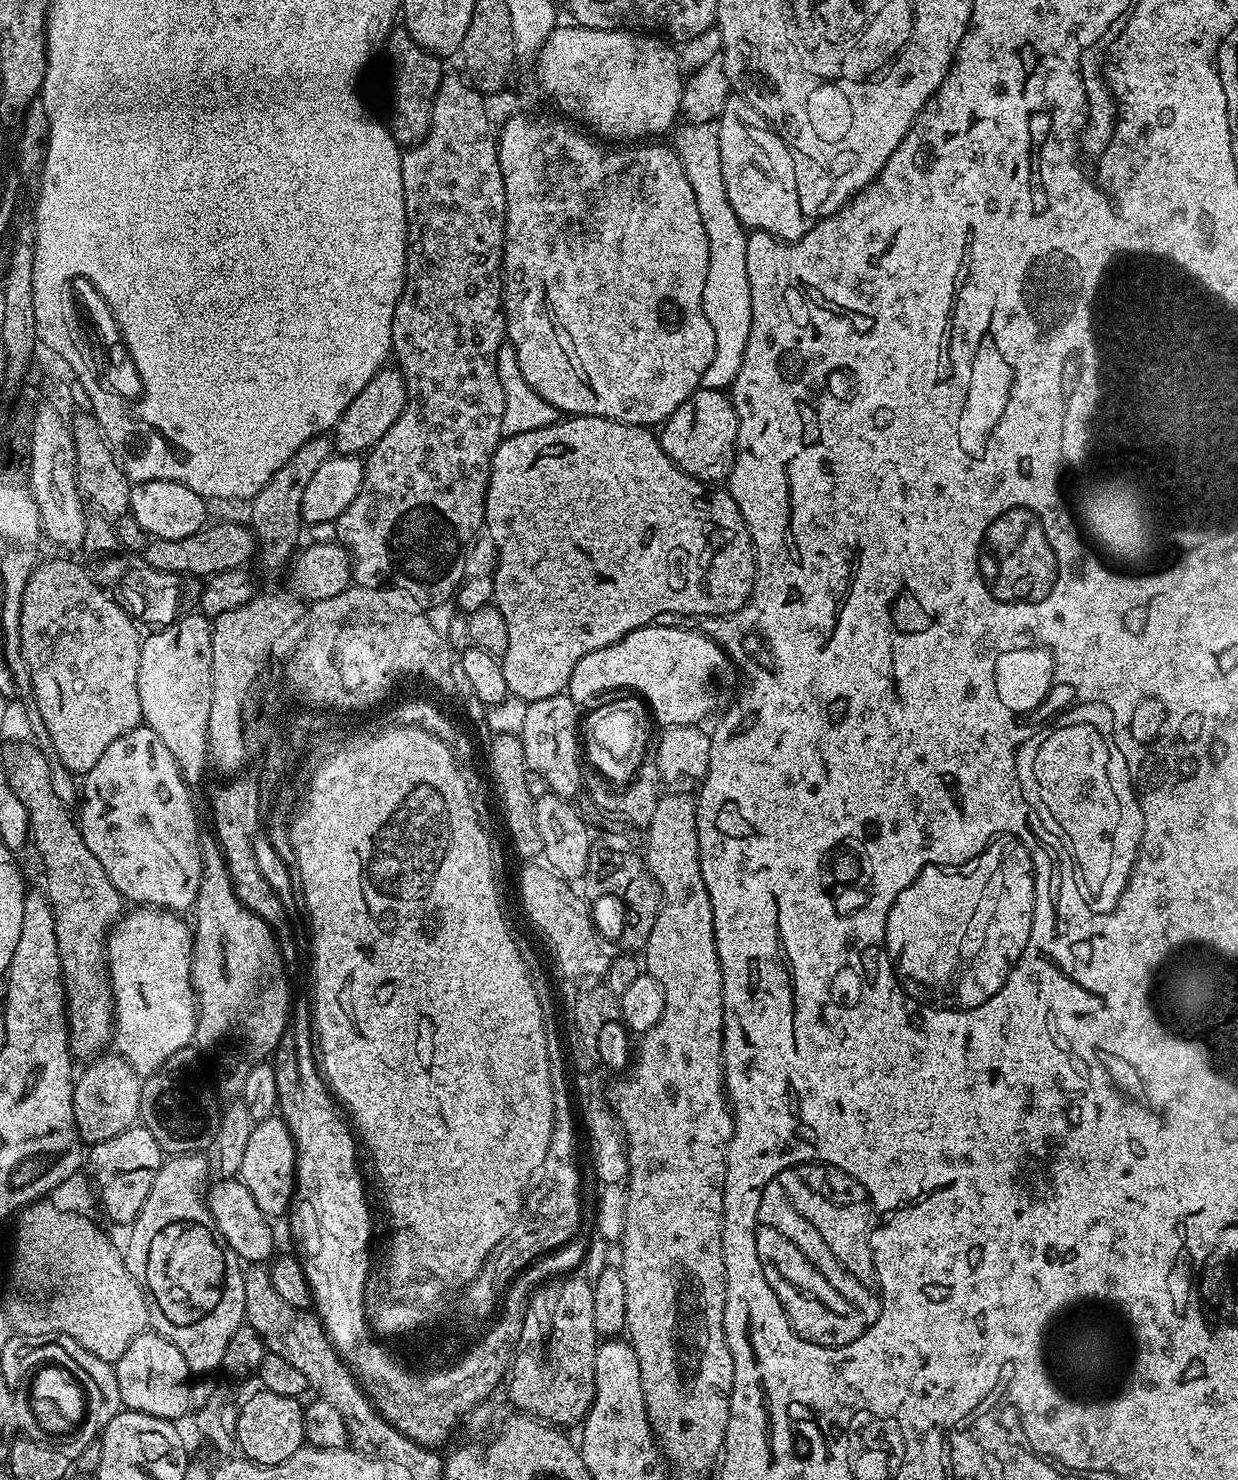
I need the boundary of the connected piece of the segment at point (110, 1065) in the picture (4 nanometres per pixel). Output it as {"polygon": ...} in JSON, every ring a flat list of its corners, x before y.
{"polygon":[[101,1054,83,1065,84,1073,75,1077,72,1085,74,1122,81,1141,91,1146,122,1134,122,1130,137,1127,142,1106,142,1078,118,1054]]}

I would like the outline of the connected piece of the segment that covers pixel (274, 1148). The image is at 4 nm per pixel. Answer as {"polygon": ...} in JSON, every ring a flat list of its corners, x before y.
{"polygon":[[269,1118,257,1123,250,1134,238,1179,246,1186,246,1190,250,1190,254,1203,264,1216,283,1217,291,1209,293,1193,296,1191,296,1141,283,1119]]}

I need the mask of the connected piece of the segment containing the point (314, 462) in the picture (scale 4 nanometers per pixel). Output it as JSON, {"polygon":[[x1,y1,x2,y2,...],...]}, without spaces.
{"polygon":[[321,434,310,438,310,442,294,450,282,470,278,470,278,474,274,474,274,478,270,478,266,486,262,486,260,493,252,497,250,527,258,541,258,560,266,567,276,568,284,563,287,565,297,555,301,547,302,494,306,494,306,486,310,483,310,478,314,478,314,470,318,470,318,466,329,460,333,454,334,440,331,435]]}

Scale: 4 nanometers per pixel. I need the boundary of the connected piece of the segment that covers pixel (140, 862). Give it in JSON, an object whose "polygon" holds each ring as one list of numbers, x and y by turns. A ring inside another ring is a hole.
{"polygon":[[146,726,135,728,118,738,114,738,114,742,110,742,110,746,106,746,106,752,102,754,102,758,98,758,98,762,94,762,94,766,86,773,83,780,82,800,84,796,84,805,80,808,80,816,78,812,80,833,86,842,86,846,90,846,90,854,94,854,94,858,98,858,98,862,102,862,102,870,106,870,110,882,114,882,114,886,119,890,121,897,125,901,133,900,131,903,136,906,151,906,177,914,187,913,187,908,189,911,195,905,198,886,200,885,200,841,202,838,198,834,196,826,196,808,192,805,193,793,186,781,180,777,178,762,174,762,174,754,170,754,170,750,166,750,162,738,158,738,158,734,154,734,154,730,150,730]]}

